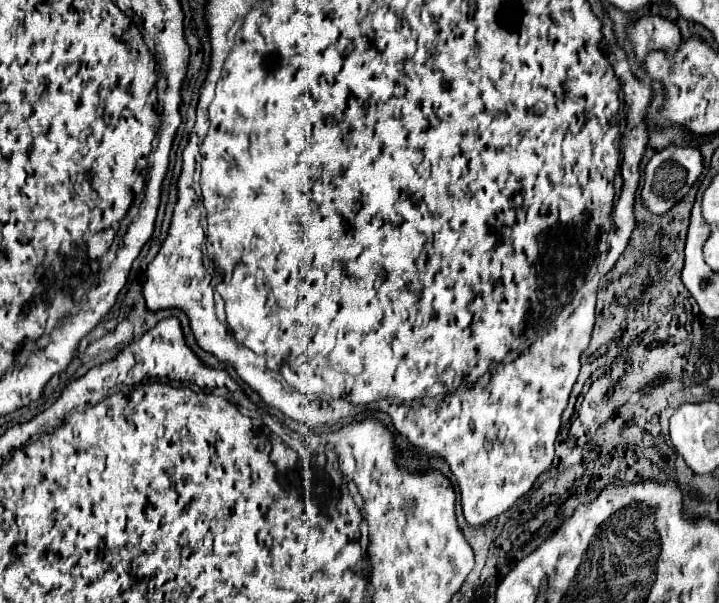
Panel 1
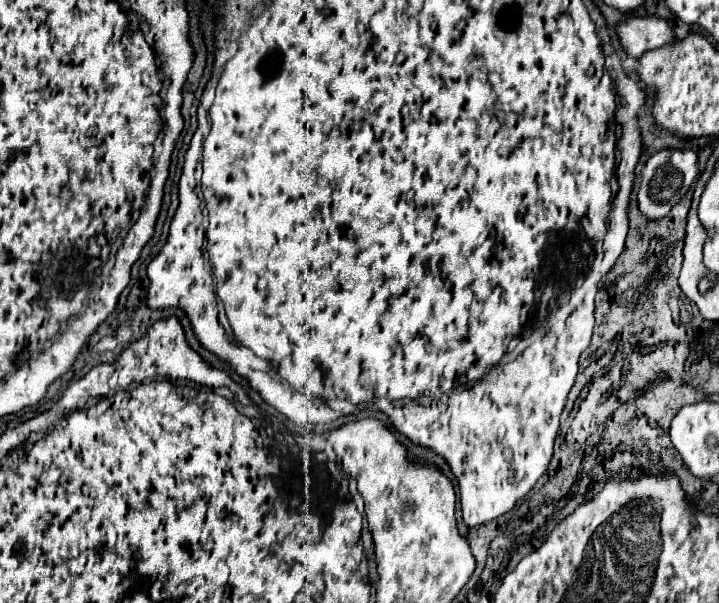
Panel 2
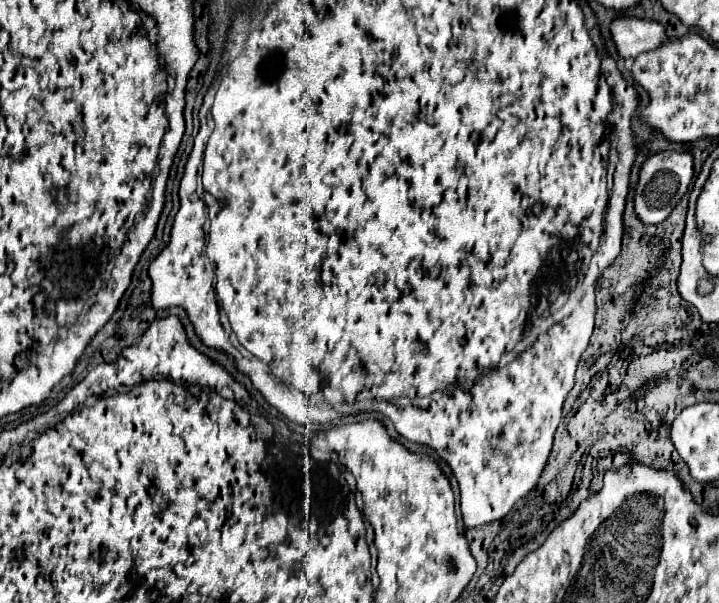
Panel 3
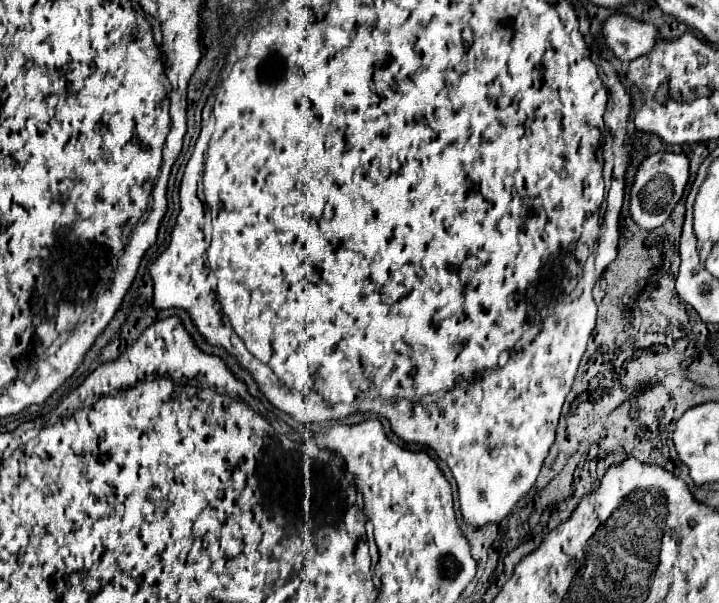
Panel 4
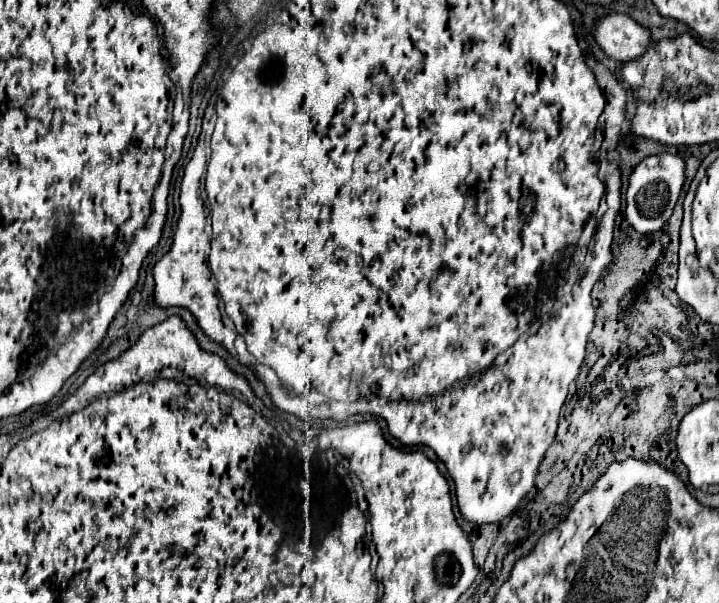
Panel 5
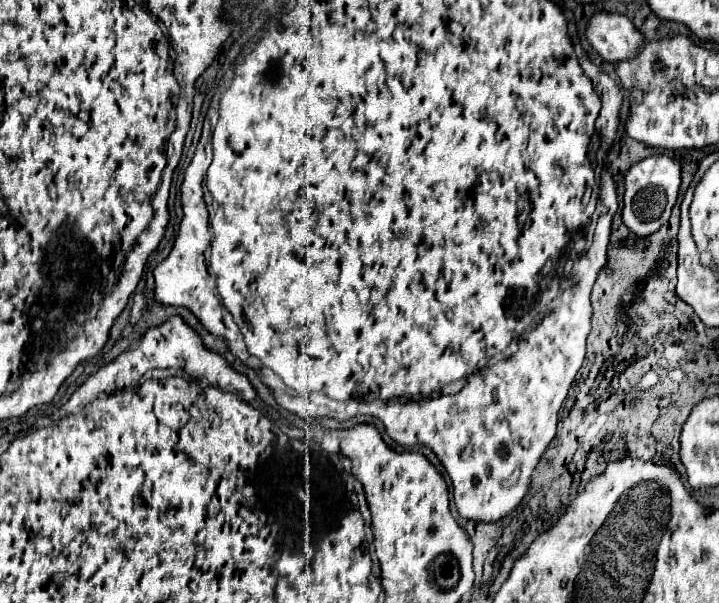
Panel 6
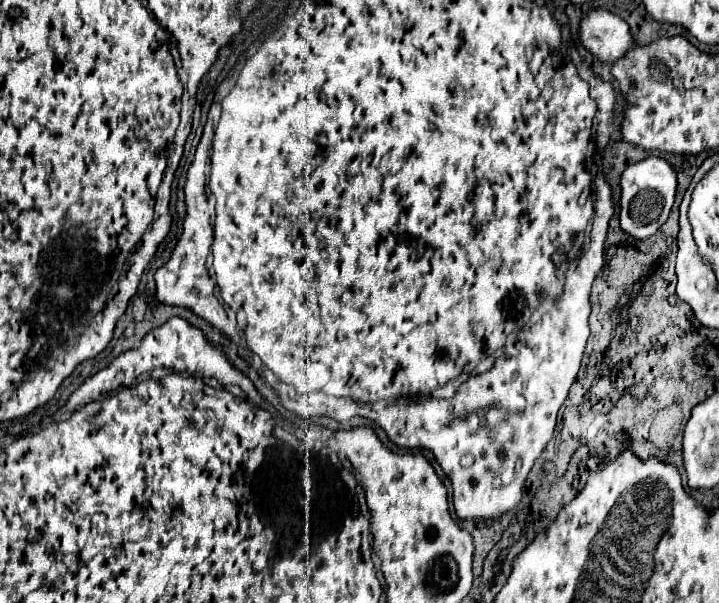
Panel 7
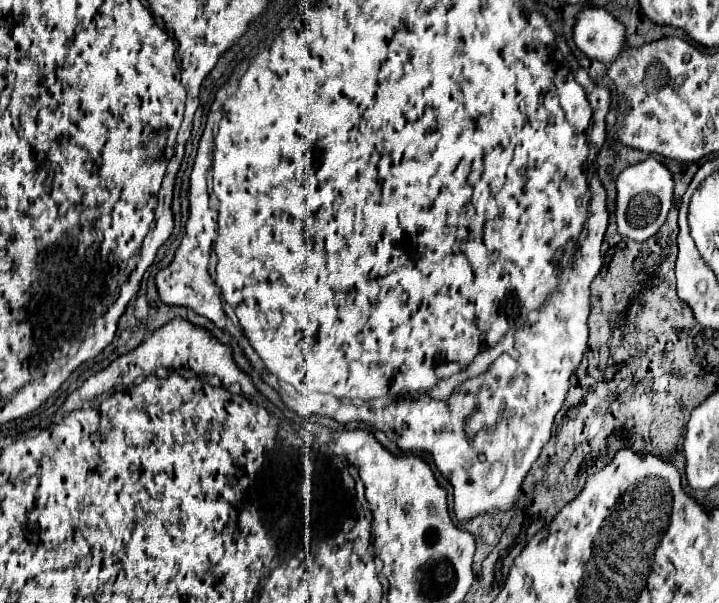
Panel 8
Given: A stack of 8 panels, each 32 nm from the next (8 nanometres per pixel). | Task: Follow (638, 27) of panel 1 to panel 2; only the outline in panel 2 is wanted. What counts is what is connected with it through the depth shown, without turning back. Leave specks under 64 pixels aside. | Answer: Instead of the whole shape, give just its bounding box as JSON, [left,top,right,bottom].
[618,16,676,58]

